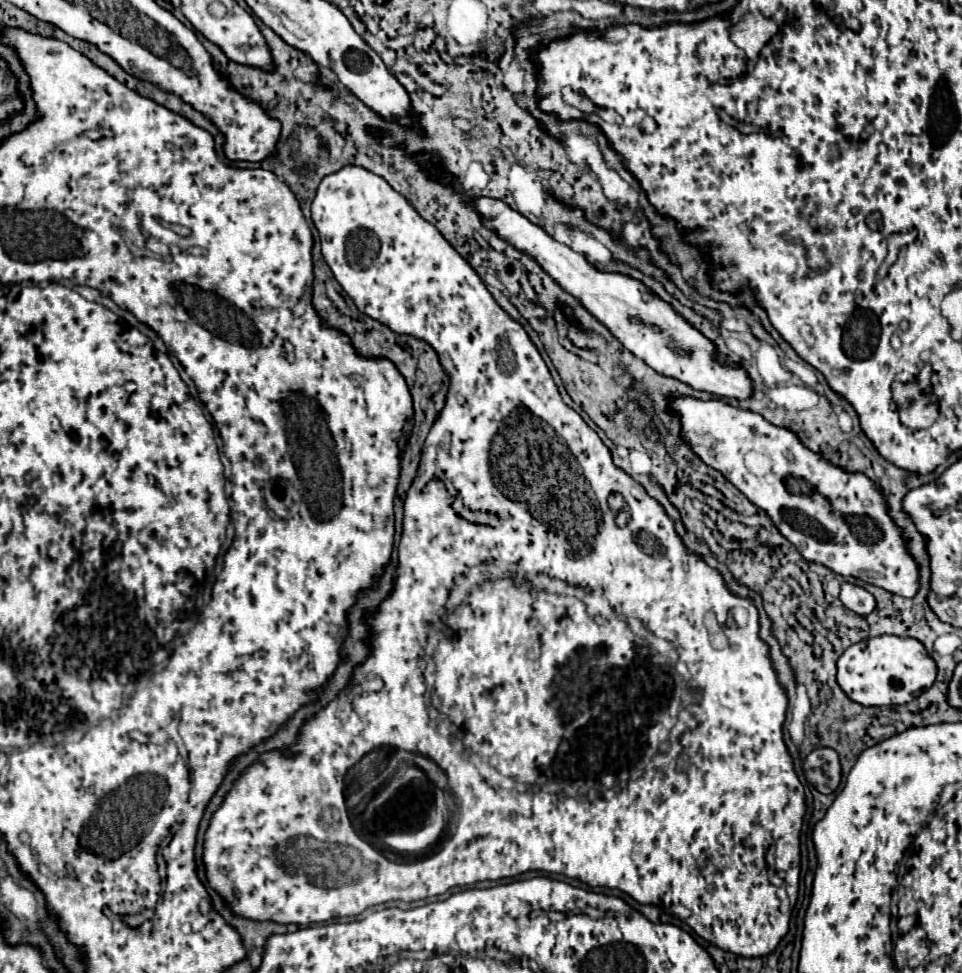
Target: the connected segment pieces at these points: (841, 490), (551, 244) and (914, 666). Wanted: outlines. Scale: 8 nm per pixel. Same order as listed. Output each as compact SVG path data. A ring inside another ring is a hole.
M667 397L667 411L681 421L681 439L691 447L691 451L709 467L723 473L723 477L733 483L753 505L763 509L779 533L801 553L801 557L809 563L823 565L837 575L855 577L865 583L887 589L893 595L913 597L919 589L919 573L911 555L907 555L905 541L901 539L901 531L887 517L887 509L883 505L883 495L877 491L873 481L869 481L861 473L845 473L839 467L833 467L821 455L809 451L799 443L799 439L783 429L765 421L761 415L733 407L723 403L721 399L701 401L695 397ZM749 451L763 451L769 457L769 471L765 475L753 473L745 465L745 455Z
M481 197L477 199L475 203L475 209L481 213L483 217L483 223L497 231L497 235L505 241L509 241L513 247L525 251L527 255L531 255L567 293L571 293L573 297L577 297L581 301L581 305L593 313L621 343L625 349L629 349L631 353L635 353L635 357L643 359L649 367L653 367L657 373L661 375L667 375L667 377L675 377L683 383L687 383L689 387L697 389L697 391L707 391L707 393L713 393L713 395L719 395L719 397L733 397L733 399L747 399L751 397L751 379L749 375L745 373L745 369L741 369L739 365L721 365L713 359L715 355L715 349L713 349L713 343L709 339L705 339L699 331L695 331L689 323L683 321L683 317L679 313L673 311L671 305L667 305L665 301L657 299L643 283L631 279L631 277L625 277L625 275L619 275L619 273L601 273L597 271L591 263L587 263L585 255L573 251L569 245L565 243L559 243L555 241L553 237L549 237L541 227L533 225L531 221L527 221L521 213L513 211L509 205L505 205L503 201L497 201L497 199L487 199L487 197Z
M881 635L851 645L837 661L837 683L843 693L863 705L903 705L933 685L937 675L935 661L917 639Z

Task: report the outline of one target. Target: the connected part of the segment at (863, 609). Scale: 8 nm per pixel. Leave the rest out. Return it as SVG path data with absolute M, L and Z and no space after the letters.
M843 583L839 599L847 609L851 609L853 613L857 613L861 617L867 617L875 611L875 597L869 591L857 587L857 585Z

